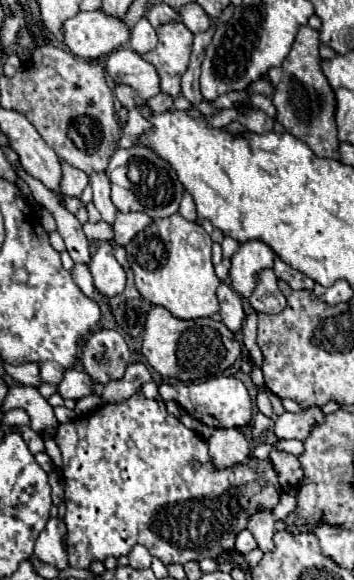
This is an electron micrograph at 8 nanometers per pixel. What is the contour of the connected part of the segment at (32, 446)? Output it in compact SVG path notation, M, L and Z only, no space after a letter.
M21 426L19 430L23 432L25 440L29 440L29 450L31 450L33 454L37 454L37 452L43 452L43 450L45 450L45 448L43 448L43 438L41 438L39 434L35 434L33 430L29 430L29 426Z

